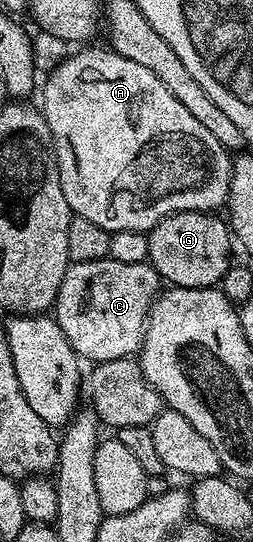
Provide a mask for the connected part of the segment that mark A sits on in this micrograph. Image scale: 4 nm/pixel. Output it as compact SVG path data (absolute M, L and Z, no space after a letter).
M84 47L81 53L76 53L73 57L68 57L52 74L48 77L48 82L43 82L42 93L44 89L44 105L42 104L42 112L46 123L50 127L50 135L56 144L56 161L60 165L60 182L62 183L62 195L66 195L66 203L72 208L75 216L82 219L90 219L90 223L98 223L98 227L102 227L108 233L114 234L118 231L138 231L139 233L148 233L162 219L172 217L175 213L216 213L223 210L228 204L228 192L230 191L230 179L232 178L232 162L233 154L229 150L222 147L222 143L218 143L218 139L214 139L214 135L210 135L210 131L206 131L206 127L202 127L202 123L198 123L198 119L194 119L194 115L190 115L190 111L186 111L186 107L182 107L182 103L178 103L178 99L174 99L174 95L170 95L170 91L166 91L166 86L162 83L162 79L158 79L158 75L154 75L154 71L150 71L150 67L141 67L138 63L134 63L134 59L126 59L120 53L112 52L111 48L104 49L88 49L92 47Z

